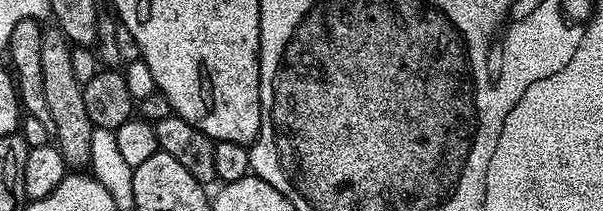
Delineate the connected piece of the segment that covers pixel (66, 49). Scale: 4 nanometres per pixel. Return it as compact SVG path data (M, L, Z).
M43 29L40 40L40 64L44 71L44 101L52 116L52 138L64 156L67 167L82 172L89 167L92 156L92 132L95 126L88 120L88 108L84 108L83 85L78 83L72 70L71 43L67 42L61 30Z

